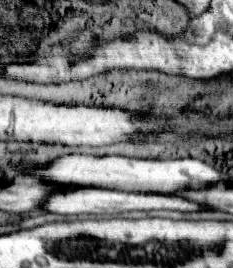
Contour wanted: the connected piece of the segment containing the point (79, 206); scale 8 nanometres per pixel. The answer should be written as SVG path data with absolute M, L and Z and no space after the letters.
M57 188L45 204L41 204L43 210L53 214L121 214L127 210L179 210L179 212L193 212L203 210L203 206L189 202L185 198L175 196L159 196L159 194L137 194L137 192L123 192L123 190L111 190L111 188Z

